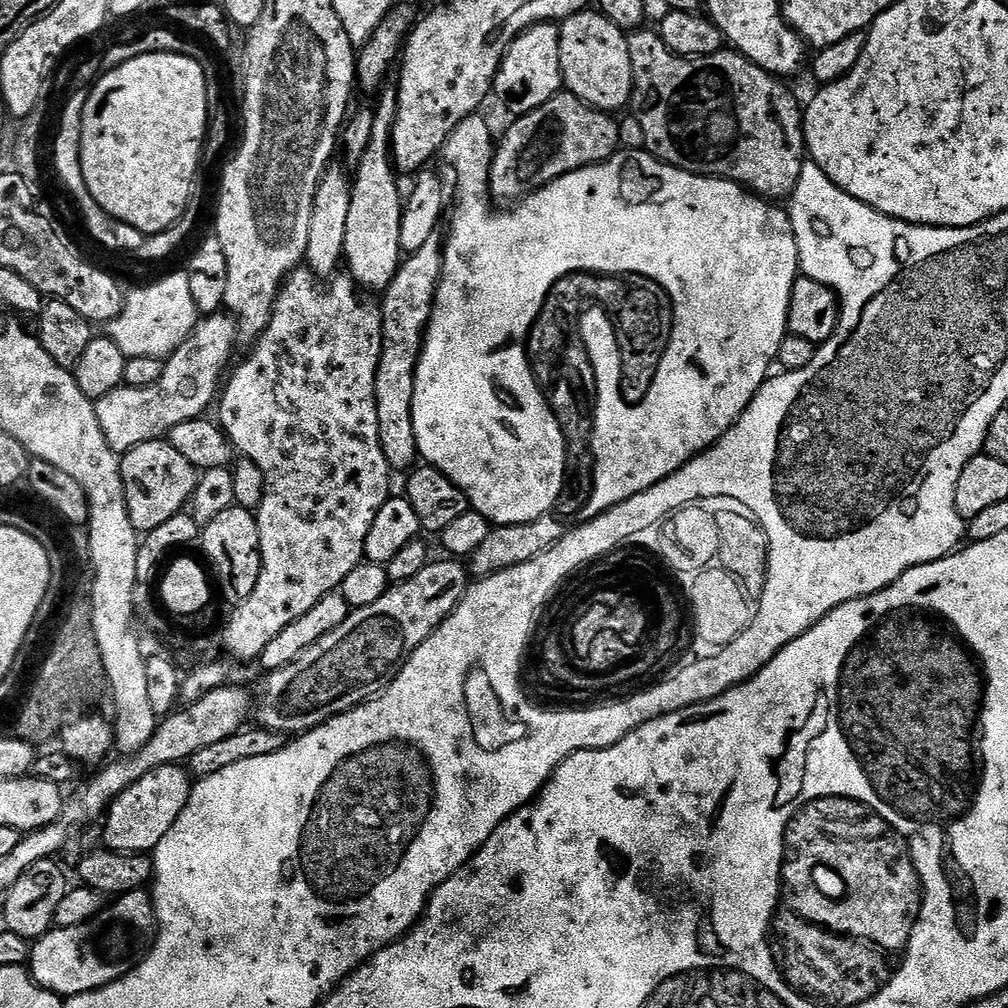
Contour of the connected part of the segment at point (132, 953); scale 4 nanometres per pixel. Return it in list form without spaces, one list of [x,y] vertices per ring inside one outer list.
[[[147,891],[128,892],[115,897],[113,906],[94,920],[69,928],[53,927],[31,945],[32,977],[46,990],[62,998],[93,992],[118,982],[138,967],[156,942],[156,905]]]

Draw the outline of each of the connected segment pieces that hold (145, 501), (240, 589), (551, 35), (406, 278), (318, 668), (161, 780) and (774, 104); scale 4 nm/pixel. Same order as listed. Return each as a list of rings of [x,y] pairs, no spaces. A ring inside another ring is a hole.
[[[167,439],[151,440],[134,446],[123,453],[120,462],[122,486],[126,494],[126,506],[130,510],[130,522],[137,534],[147,534],[158,530],[162,522],[170,522],[178,513],[185,511],[191,501],[198,470]]]
[[[239,506],[222,510],[222,514],[214,518],[214,522],[203,525],[203,544],[210,568],[210,563],[212,563],[211,571],[218,585],[219,595],[221,592],[232,606],[250,598],[250,594],[254,594],[254,586],[258,582],[260,573],[260,531],[256,525],[255,515],[249,509]],[[214,571],[216,571],[216,576]],[[218,583],[220,583],[220,588]]]
[[[545,22],[530,26],[504,51],[500,69],[496,72],[494,96],[512,111],[513,117],[518,117],[538,110],[538,106],[550,102],[550,98],[557,96],[563,88],[560,24]]]
[[[434,231],[418,250],[405,255],[390,286],[384,288],[378,300],[382,318],[382,354],[374,378],[374,398],[378,406],[378,438],[382,442],[382,454],[386,454],[386,462],[392,470],[411,469],[418,460],[414,434],[414,382],[444,265],[444,241],[445,237]]]
[[[443,558],[444,560],[433,559],[418,574],[414,574],[414,578],[410,578],[401,584],[392,584],[386,594],[382,594],[382,598],[378,598],[378,602],[370,602],[370,606],[362,606],[349,611],[346,622],[342,622],[342,626],[338,626],[338,630],[330,630],[330,634],[326,634],[326,638],[322,638],[318,642],[314,642],[314,646],[310,646],[310,650],[306,650],[297,660],[290,662],[290,666],[286,666],[277,672],[269,672],[263,678],[264,685],[260,688],[260,697],[257,695],[254,700],[254,720],[259,727],[268,728],[272,732],[282,732],[285,734],[303,734],[316,728],[320,724],[325,724],[330,718],[334,718],[343,712],[351,712],[353,708],[363,704],[364,701],[373,699],[380,695],[385,688],[391,684],[392,679],[400,672],[400,667],[404,665],[410,658],[410,654],[414,654],[414,650],[418,646],[422,646],[422,642],[426,642],[426,638],[430,638],[430,634],[436,627],[441,624],[451,612],[458,607],[460,599],[468,593],[470,587],[470,572],[467,567],[464,568],[459,559]]]
[[[179,764],[162,766],[158,770],[150,770],[146,778],[134,782],[121,796],[117,796],[108,805],[108,811],[103,817],[104,840],[111,851],[151,853],[170,834],[170,826],[178,822],[178,814],[188,805],[192,793],[193,781],[189,773]]]
[[[637,30],[627,33],[628,49],[630,50],[630,62],[632,63],[632,99],[631,111],[642,122],[642,130],[646,134],[644,148],[651,152],[658,160],[666,164],[672,164],[681,168],[683,172],[694,172],[697,176],[715,176],[721,180],[730,180],[734,184],[747,188],[749,192],[767,198],[772,202],[780,202],[791,197],[794,186],[798,186],[798,178],[802,174],[802,166],[806,163],[806,149],[804,146],[804,114],[802,104],[792,97],[792,92],[787,88],[787,83],[781,82],[777,77],[771,76],[766,70],[762,70],[754,62],[750,62],[735,50],[721,50],[709,56],[680,56],[672,52],[662,42],[659,31],[644,32]]]

